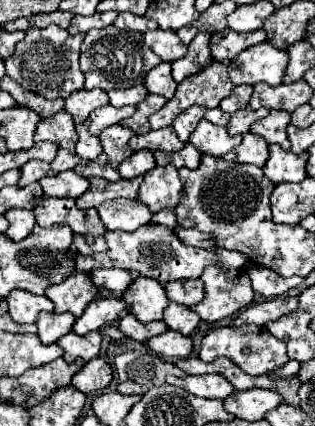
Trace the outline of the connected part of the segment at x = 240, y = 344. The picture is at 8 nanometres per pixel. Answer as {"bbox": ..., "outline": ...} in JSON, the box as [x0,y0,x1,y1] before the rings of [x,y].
{"bbox":[200,324,288,376],"outline":[[[248,324],[248,326],[224,326],[224,328],[214,328],[210,330],[204,338],[202,338],[202,346],[200,346],[200,360],[202,362],[212,362],[214,358],[226,356],[230,358],[234,364],[238,364],[246,374],[252,376],[260,376],[266,374],[274,368],[280,368],[288,362],[286,356],[286,344],[280,342],[278,338],[270,336],[266,326],[256,326],[256,324]]]}

